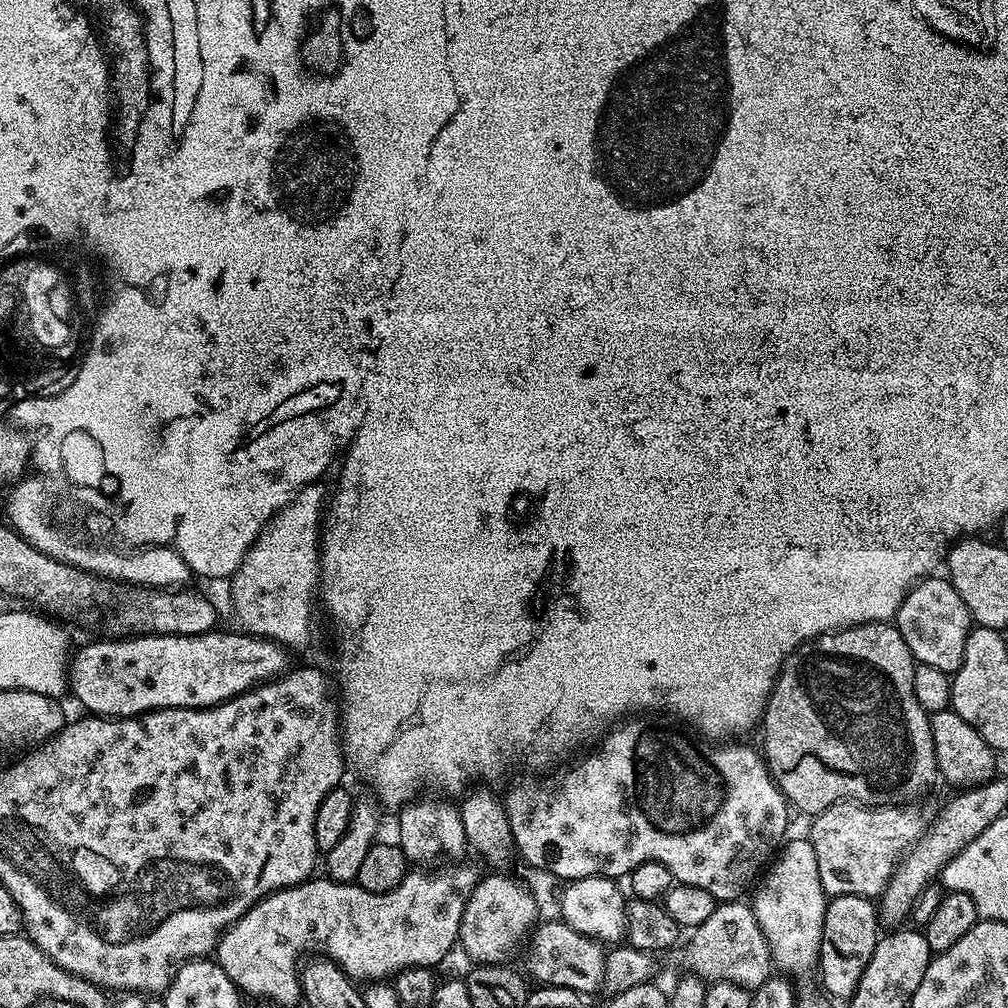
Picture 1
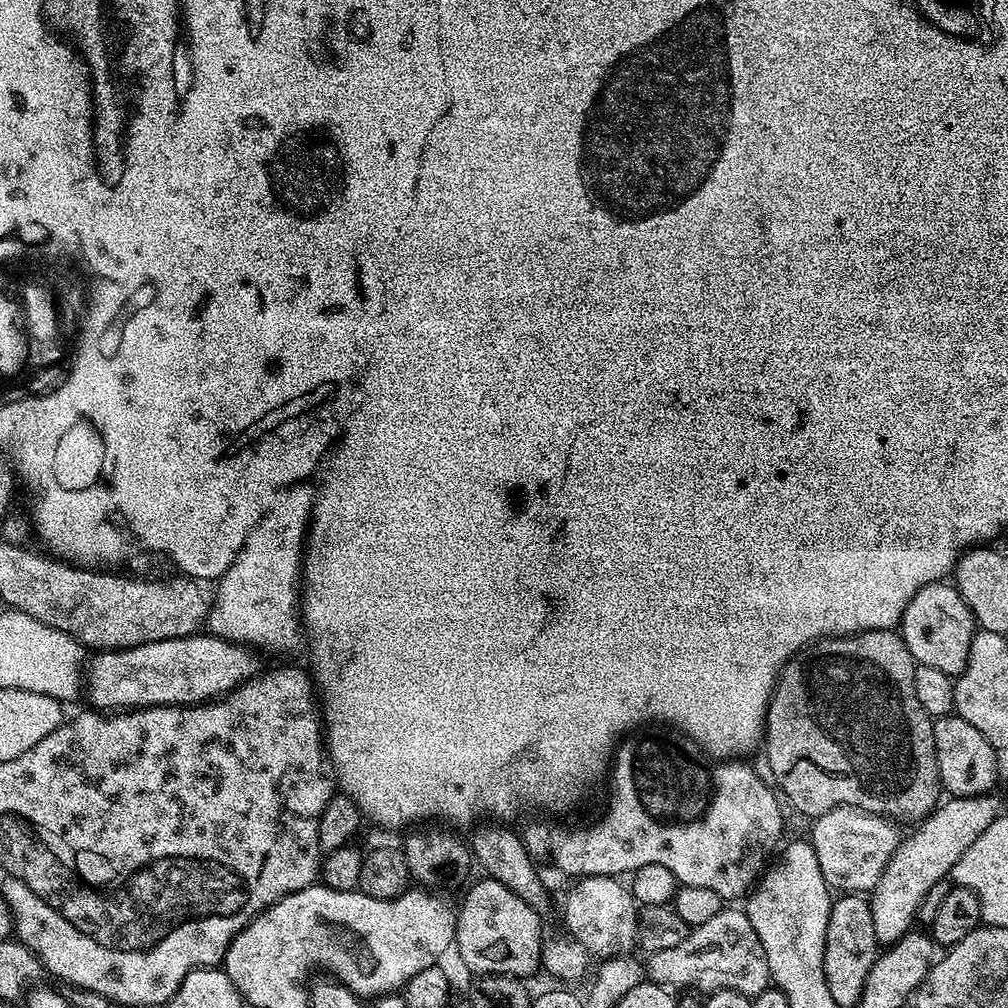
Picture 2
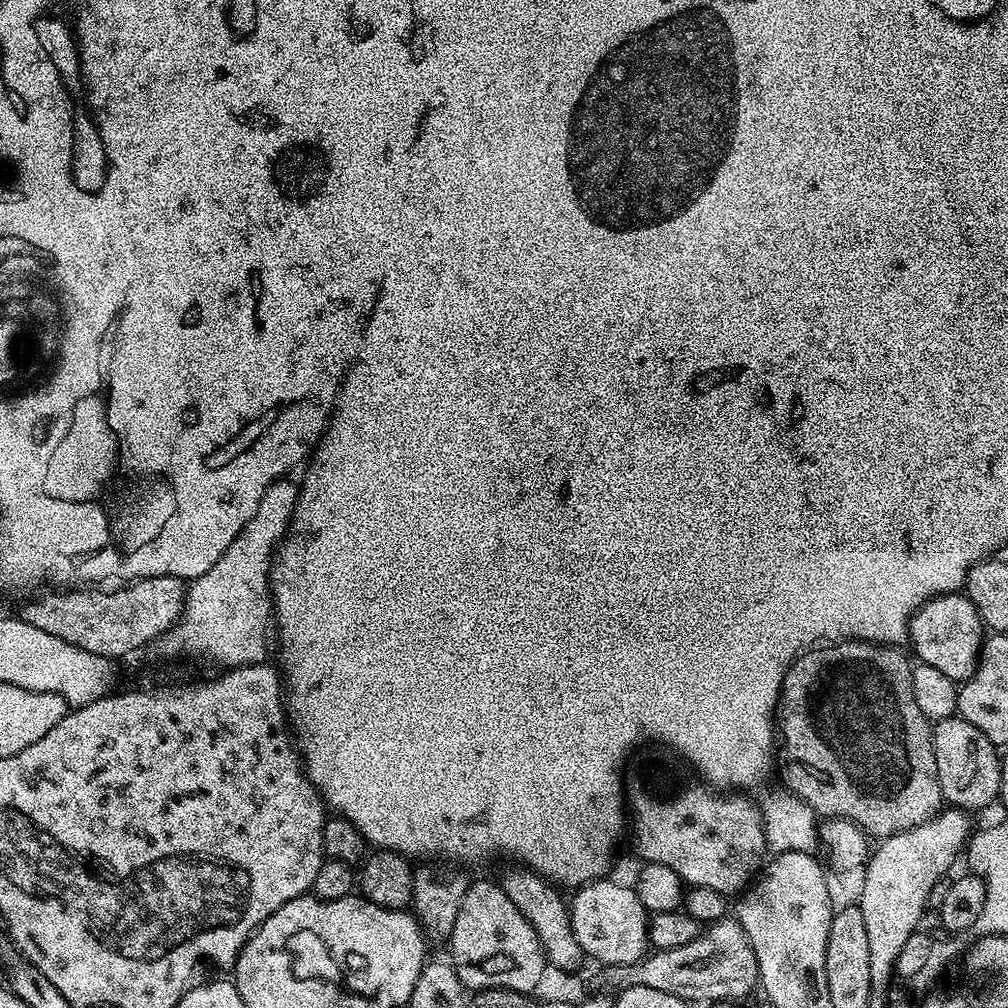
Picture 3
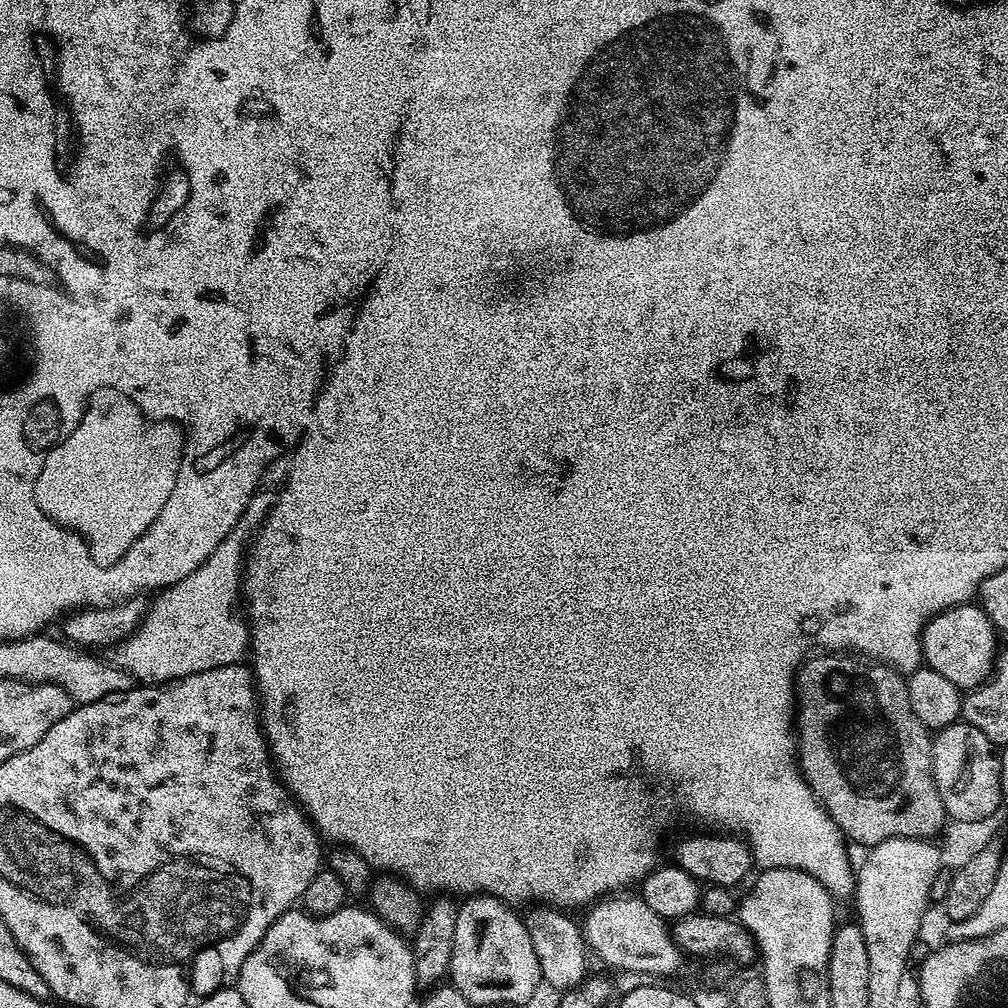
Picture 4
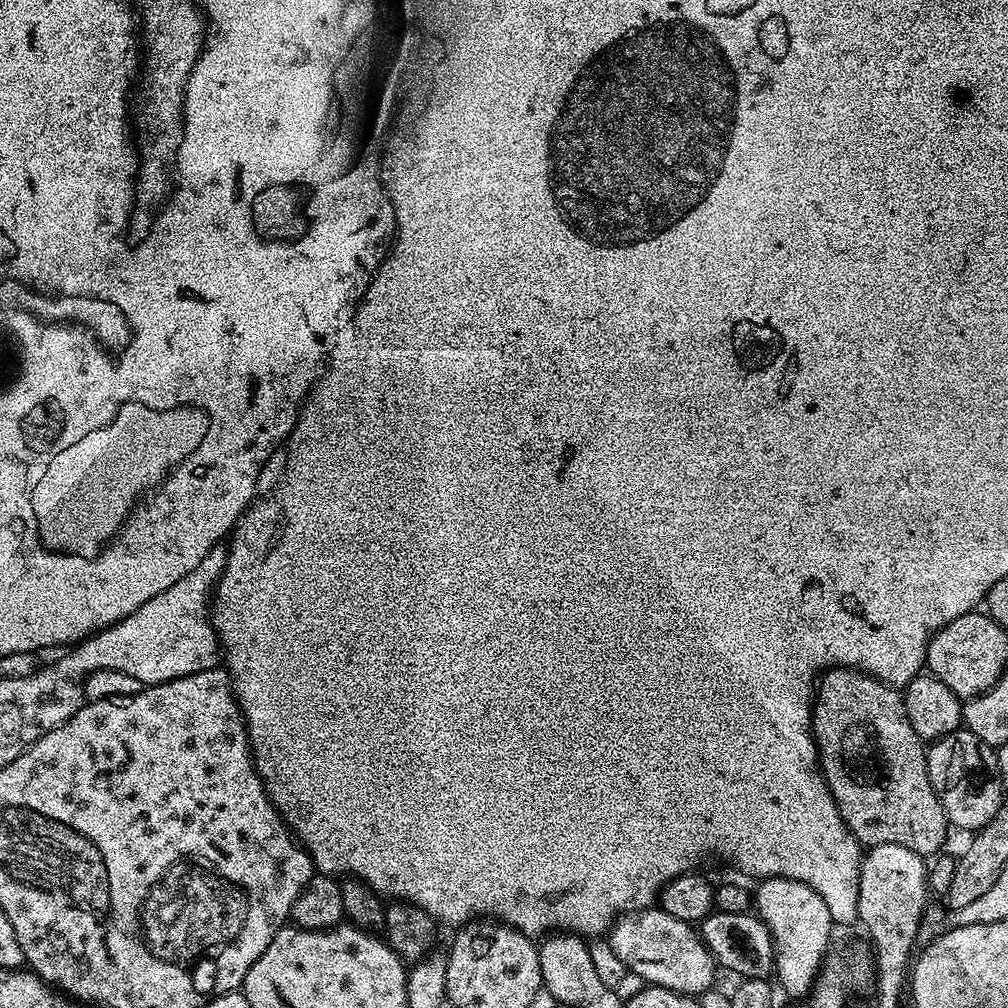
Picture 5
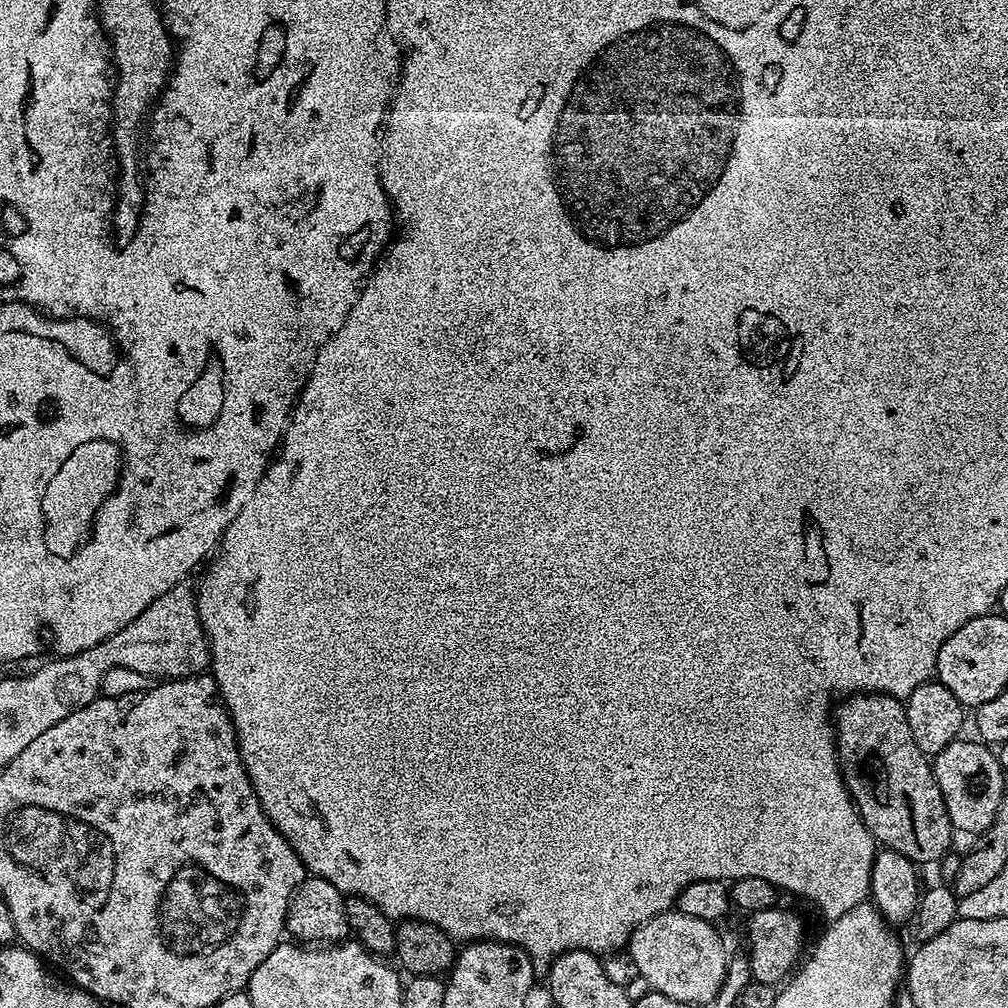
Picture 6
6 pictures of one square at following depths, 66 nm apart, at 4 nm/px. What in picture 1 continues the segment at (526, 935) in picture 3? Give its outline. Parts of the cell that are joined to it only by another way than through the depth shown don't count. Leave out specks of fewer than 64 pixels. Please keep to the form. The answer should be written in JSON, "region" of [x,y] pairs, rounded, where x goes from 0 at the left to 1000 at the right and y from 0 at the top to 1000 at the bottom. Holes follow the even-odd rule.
{"region":[[[481,868],[474,873],[461,895],[454,937],[473,957],[495,957],[504,952],[504,943],[516,932],[516,936],[521,932],[533,913],[532,893],[514,874],[504,869]]]}

